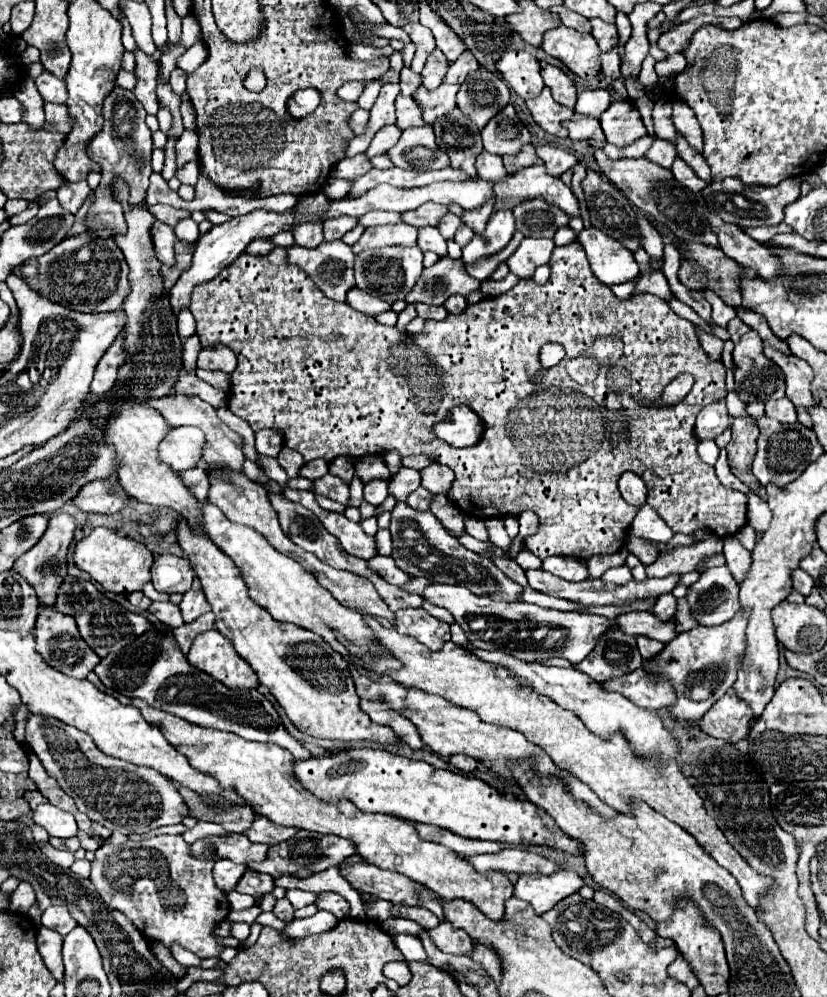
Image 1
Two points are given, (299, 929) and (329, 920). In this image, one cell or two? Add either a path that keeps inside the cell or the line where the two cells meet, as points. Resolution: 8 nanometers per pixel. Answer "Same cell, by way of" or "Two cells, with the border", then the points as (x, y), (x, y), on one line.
Same cell, by way of (313, 922)

